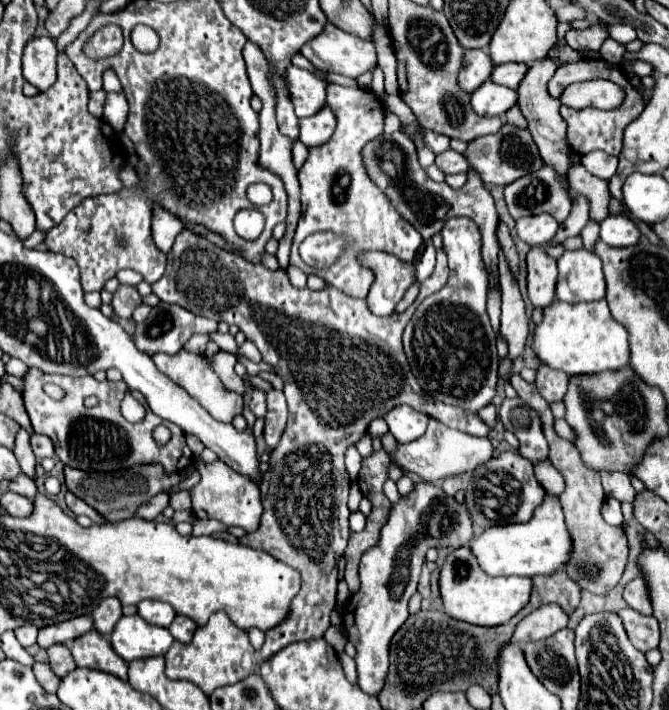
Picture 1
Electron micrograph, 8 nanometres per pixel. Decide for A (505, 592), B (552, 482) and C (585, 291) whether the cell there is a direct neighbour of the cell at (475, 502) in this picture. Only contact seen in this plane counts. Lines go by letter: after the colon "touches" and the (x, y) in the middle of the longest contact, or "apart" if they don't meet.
A: apart
B: touches (537, 480)
C: apart

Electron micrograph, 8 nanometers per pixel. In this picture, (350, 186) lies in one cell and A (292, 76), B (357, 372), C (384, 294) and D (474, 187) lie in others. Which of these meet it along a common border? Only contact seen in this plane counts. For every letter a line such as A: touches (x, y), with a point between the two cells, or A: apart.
A: touches (325, 93)
B: touches (344, 293)
C: touches (371, 268)
D: touches (385, 192)

